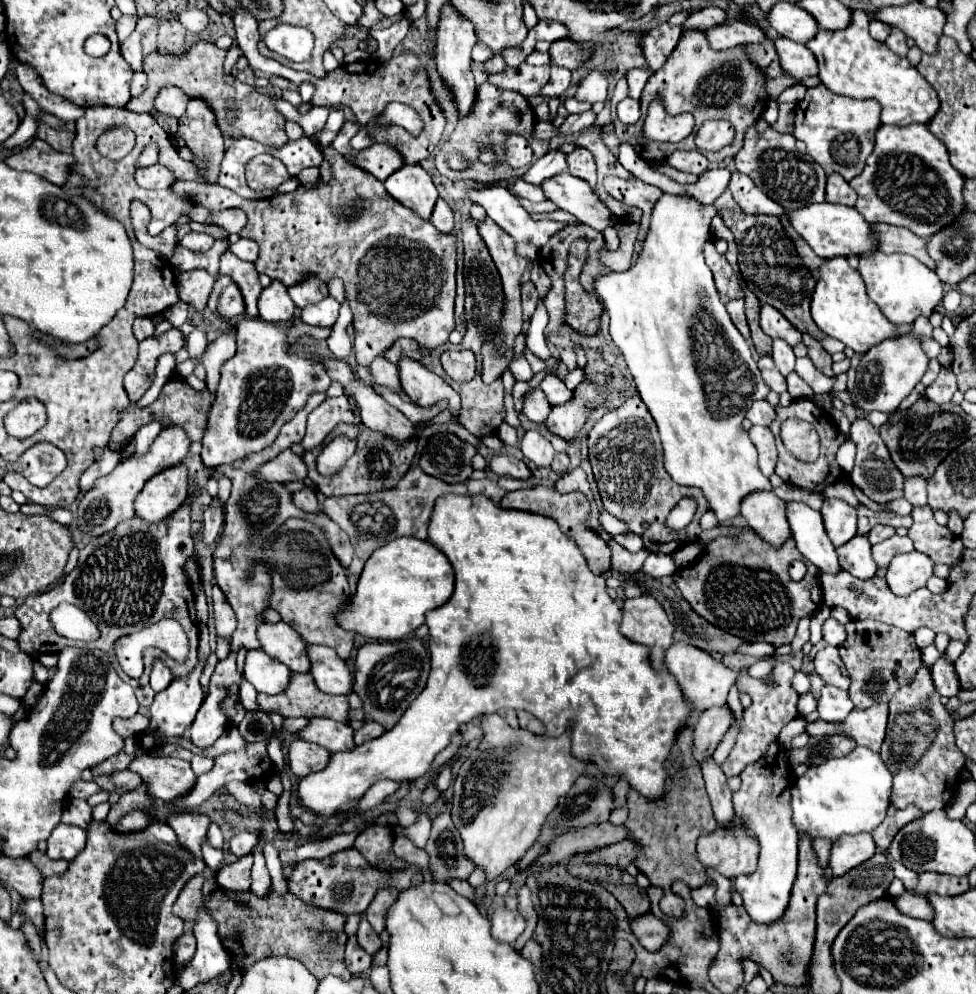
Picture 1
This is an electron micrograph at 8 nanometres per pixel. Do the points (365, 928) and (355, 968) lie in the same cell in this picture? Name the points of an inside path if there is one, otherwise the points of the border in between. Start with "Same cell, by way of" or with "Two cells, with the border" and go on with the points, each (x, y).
Two cells, with the border (357, 935), (358, 944), (360, 944), (360, 946), (370, 956), (373, 957)

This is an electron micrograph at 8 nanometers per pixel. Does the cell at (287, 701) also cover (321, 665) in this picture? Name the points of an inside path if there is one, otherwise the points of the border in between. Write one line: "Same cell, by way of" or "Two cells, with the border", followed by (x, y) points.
Two cells, with the border (309, 673), (314, 677), (316, 686), (322, 692), (348, 697)

